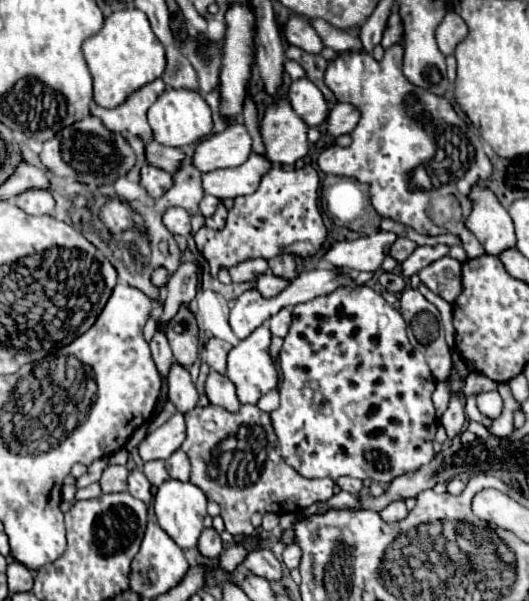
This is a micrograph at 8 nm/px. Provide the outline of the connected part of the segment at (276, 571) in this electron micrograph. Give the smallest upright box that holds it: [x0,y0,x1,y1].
[244,548,282,582]

